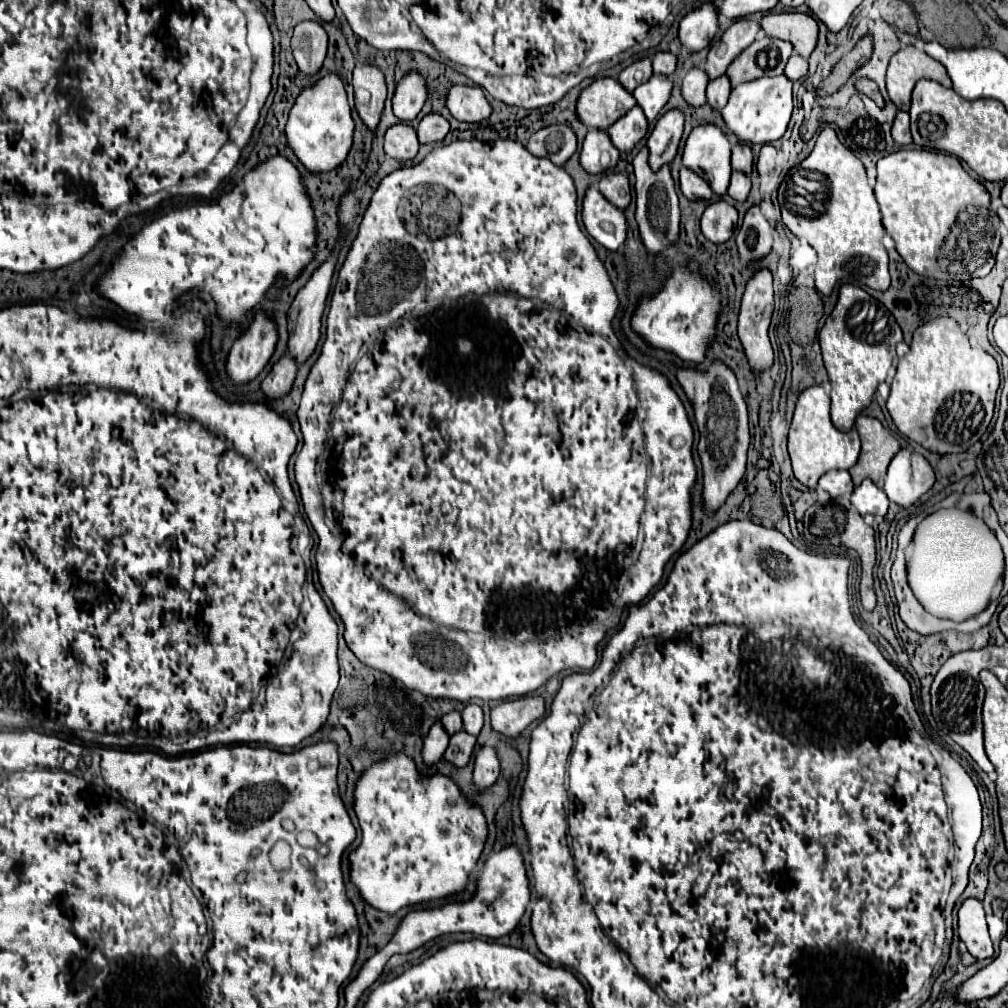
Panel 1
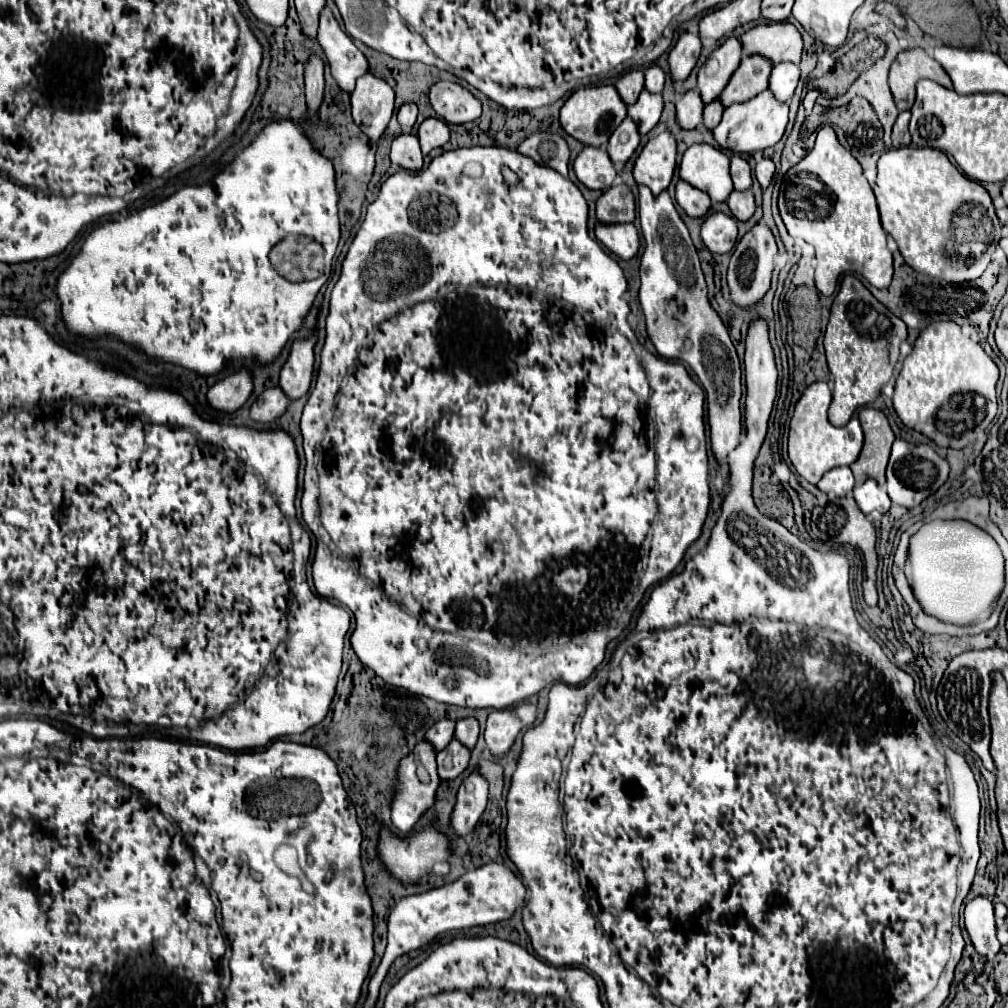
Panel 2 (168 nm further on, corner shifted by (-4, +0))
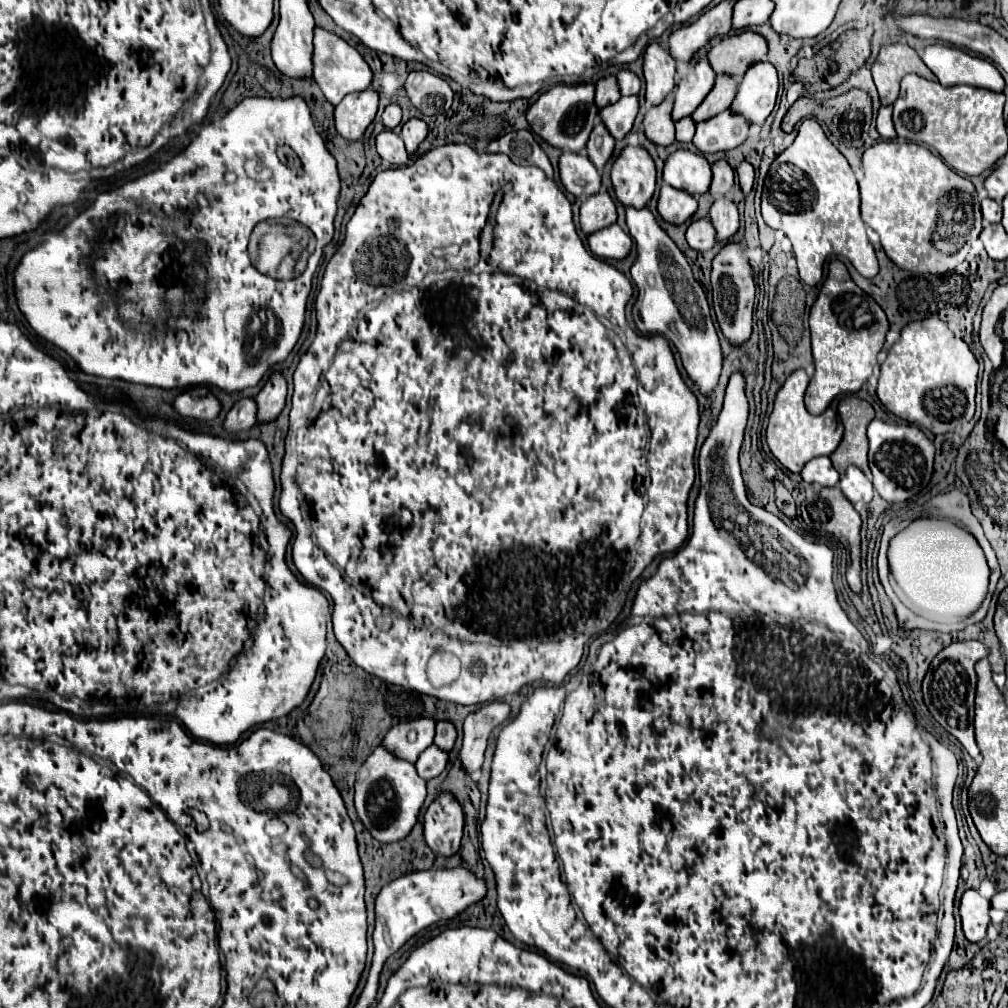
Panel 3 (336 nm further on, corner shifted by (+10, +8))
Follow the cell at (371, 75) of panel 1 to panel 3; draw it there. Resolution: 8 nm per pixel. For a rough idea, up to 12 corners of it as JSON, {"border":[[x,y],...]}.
{"border":[[353,92],[335,106],[335,128],[361,140],[377,114],[377,92]]}

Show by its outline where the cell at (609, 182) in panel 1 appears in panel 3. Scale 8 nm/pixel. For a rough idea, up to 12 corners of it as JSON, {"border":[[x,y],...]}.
{"border":[[601,190],[581,204],[585,236],[617,220],[615,202]]}

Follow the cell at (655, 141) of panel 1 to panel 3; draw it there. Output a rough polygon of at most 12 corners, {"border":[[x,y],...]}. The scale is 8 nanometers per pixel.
{"border":[[625,146],[611,182],[625,208],[645,208],[655,164],[641,146]]}

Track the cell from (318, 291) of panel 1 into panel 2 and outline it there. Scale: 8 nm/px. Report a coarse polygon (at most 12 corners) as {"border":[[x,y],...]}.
{"border":[[317,332],[291,344],[279,386],[291,400],[307,394]]}

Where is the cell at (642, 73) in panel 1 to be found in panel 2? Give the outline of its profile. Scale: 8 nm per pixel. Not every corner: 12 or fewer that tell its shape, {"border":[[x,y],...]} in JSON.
{"border":[[631,70],[615,88],[625,104],[635,104],[643,90],[643,70]]}

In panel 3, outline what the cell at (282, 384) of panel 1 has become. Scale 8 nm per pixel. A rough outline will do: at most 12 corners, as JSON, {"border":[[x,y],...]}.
{"border":[[251,398],[235,402],[223,420],[231,434],[255,424],[257,404]]}

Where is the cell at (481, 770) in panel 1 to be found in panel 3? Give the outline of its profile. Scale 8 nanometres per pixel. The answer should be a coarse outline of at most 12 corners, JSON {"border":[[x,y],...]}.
{"border":[[439,794],[425,812],[425,840],[439,856],[459,852],[463,810]]}

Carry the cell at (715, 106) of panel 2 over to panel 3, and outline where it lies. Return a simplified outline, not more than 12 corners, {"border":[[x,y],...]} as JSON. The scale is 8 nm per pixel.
{"border":[[689,116],[675,124],[675,140],[693,140],[695,124]]}

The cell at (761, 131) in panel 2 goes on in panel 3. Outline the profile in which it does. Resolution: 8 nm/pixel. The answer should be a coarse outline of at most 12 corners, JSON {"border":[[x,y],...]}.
{"border":[[725,110],[697,124],[693,144],[701,154],[741,146],[749,122]]}

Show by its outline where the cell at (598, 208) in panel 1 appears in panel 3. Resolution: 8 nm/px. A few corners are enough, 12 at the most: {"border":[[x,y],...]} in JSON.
{"border":[[617,224],[589,236],[595,256],[623,260],[633,240]]}

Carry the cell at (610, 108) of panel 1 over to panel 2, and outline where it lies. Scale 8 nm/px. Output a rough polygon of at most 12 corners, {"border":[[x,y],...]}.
{"border":[[615,86],[573,92],[561,108],[567,134],[605,148],[627,118]]}

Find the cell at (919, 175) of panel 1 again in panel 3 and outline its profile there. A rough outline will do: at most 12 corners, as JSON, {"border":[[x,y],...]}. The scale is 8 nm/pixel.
{"border":[[913,142],[863,154],[861,218],[893,264],[965,260],[975,186]]}

